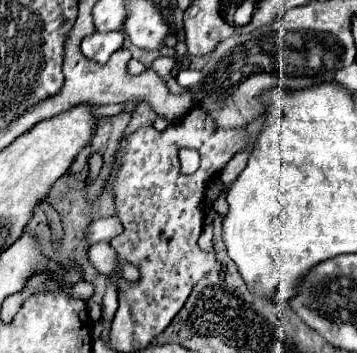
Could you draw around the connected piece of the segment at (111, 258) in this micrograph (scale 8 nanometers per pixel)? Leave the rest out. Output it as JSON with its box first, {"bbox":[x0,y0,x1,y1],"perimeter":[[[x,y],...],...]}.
{"bbox":[89,242,117,276],"perimeter":[[[97,242],[97,244],[93,244],[91,250],[89,250],[89,260],[105,276],[111,276],[113,270],[117,268],[117,252],[111,248],[109,242]]]}

